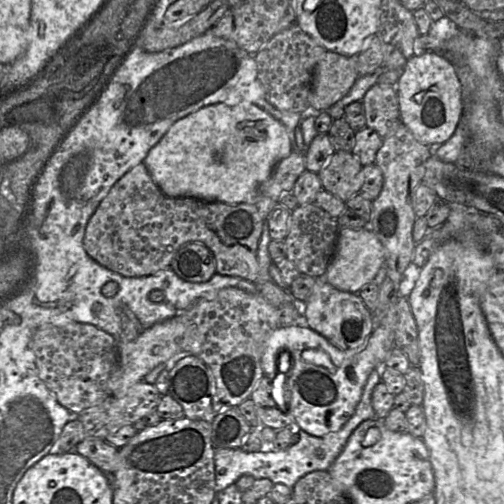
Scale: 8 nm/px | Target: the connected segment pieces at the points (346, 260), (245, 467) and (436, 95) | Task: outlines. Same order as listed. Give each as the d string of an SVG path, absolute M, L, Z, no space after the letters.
M340 228L335 252L323 279L338 290L358 294L365 285L374 281L378 270L384 265L385 249L369 228Z
M380 369L372 371L364 386L361 399L350 419L336 432L328 433L321 437L309 435L300 430L298 443L284 450L267 450L248 453L240 448L227 449L215 448L215 490L216 494L231 484L235 484L242 475L251 475L254 479L267 478L274 484L285 484L293 489L296 482L304 475L318 470L327 470L334 463L350 435L365 420L378 418L372 407L372 393L374 387L381 381Z
M426 51L405 64L396 84L400 121L415 139L427 146L442 145L463 117L463 90L456 68L443 55Z

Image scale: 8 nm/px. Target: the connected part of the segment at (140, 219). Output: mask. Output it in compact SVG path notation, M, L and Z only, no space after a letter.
M292 151L276 165L271 176L262 186L259 200L256 203L226 204L204 202L191 197L170 198L166 196L153 181L143 162L122 176L102 200L88 222L84 236L84 248L93 260L103 267L125 277L142 277L153 275L170 267L175 253L182 246L191 242L203 243L214 255L216 273L239 277L253 283L258 289L258 294L276 308L287 303L294 303L298 300L289 290L281 289L274 281L259 282L257 249L268 214L284 193L292 193L296 180L305 170L305 154Z

